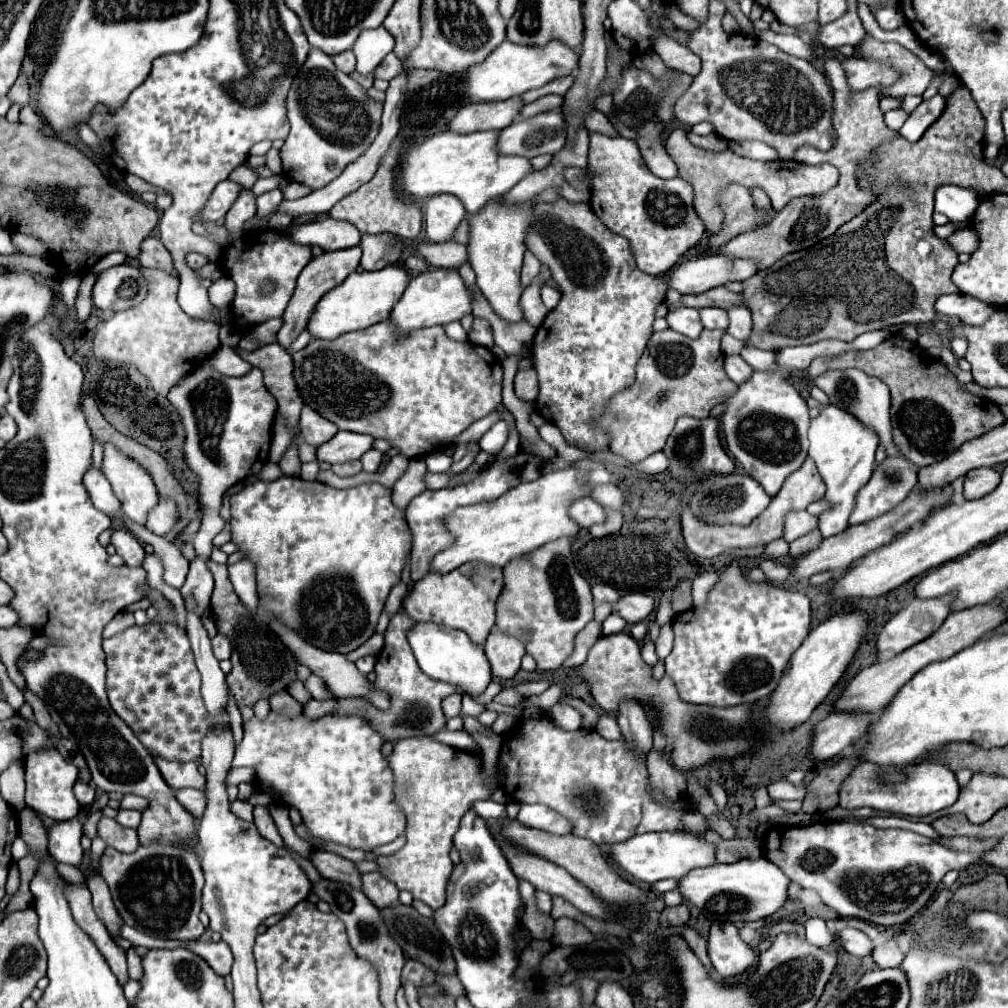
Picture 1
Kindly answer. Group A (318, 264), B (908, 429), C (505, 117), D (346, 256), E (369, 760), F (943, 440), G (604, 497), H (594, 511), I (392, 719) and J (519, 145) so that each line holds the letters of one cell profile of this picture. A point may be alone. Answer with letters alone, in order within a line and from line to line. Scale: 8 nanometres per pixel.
A D
B F
C
E
G
H
I
J

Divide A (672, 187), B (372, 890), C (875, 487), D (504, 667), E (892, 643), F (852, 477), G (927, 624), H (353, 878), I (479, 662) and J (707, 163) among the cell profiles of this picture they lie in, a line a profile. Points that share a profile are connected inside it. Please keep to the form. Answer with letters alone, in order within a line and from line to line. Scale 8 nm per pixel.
A
B
C
D
E G
F
H
I
J

